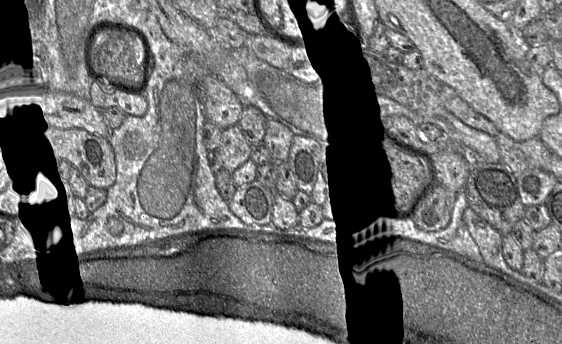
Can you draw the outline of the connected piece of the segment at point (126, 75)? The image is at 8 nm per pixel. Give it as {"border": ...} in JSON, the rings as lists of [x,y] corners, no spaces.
{"border":[[[103,29],[96,33],[90,48],[94,70],[113,81],[139,85],[145,73],[143,40],[118,29]]]}

